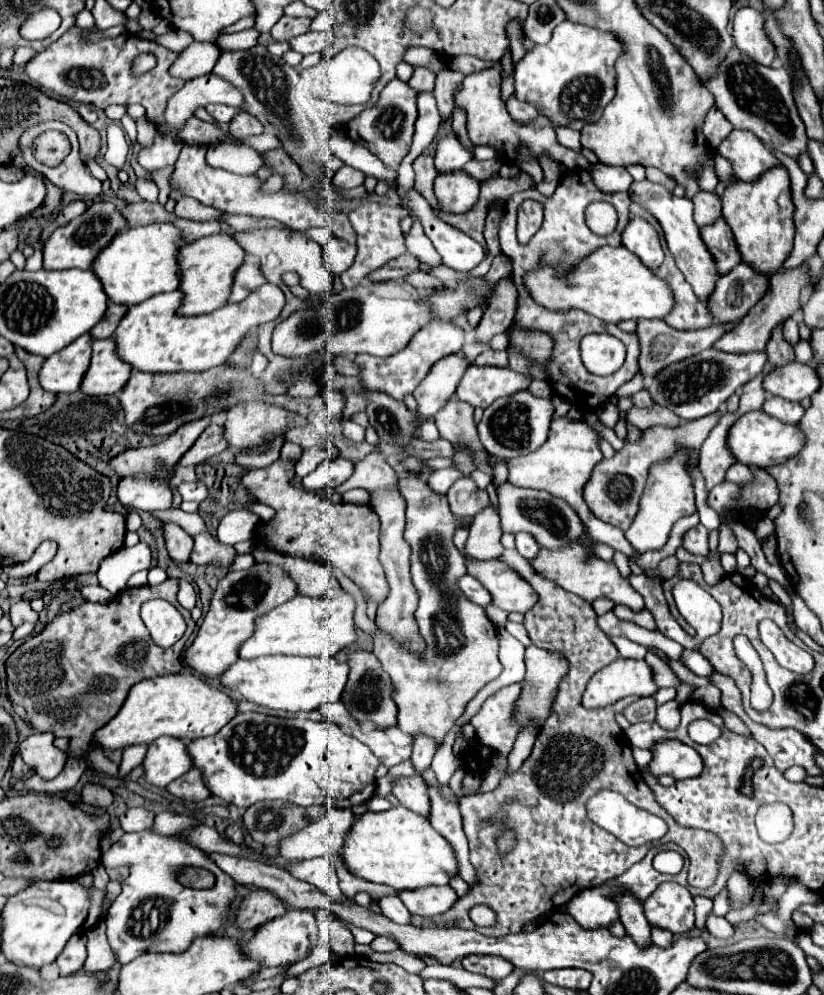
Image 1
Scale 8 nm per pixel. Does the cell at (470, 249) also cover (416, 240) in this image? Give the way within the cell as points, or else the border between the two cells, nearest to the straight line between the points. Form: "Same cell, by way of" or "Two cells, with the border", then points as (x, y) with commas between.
Two cells, with the border (413, 214), (423, 225), (425, 235), (433, 243), (433, 247), (439, 253), (442, 263)

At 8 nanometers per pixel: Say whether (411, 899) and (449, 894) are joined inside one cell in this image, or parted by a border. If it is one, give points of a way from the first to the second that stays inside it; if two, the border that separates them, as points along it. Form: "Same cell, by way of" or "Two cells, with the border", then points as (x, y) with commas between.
Same cell, by way of (413, 898), (433, 905)

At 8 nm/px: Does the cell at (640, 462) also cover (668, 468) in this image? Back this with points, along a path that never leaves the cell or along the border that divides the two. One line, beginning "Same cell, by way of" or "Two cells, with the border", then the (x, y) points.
Two cells, with the border (624, 532), (629, 529), (637, 516), (638, 504), (641, 500), (651, 465), (670, 457), (678, 446), (698, 451)

